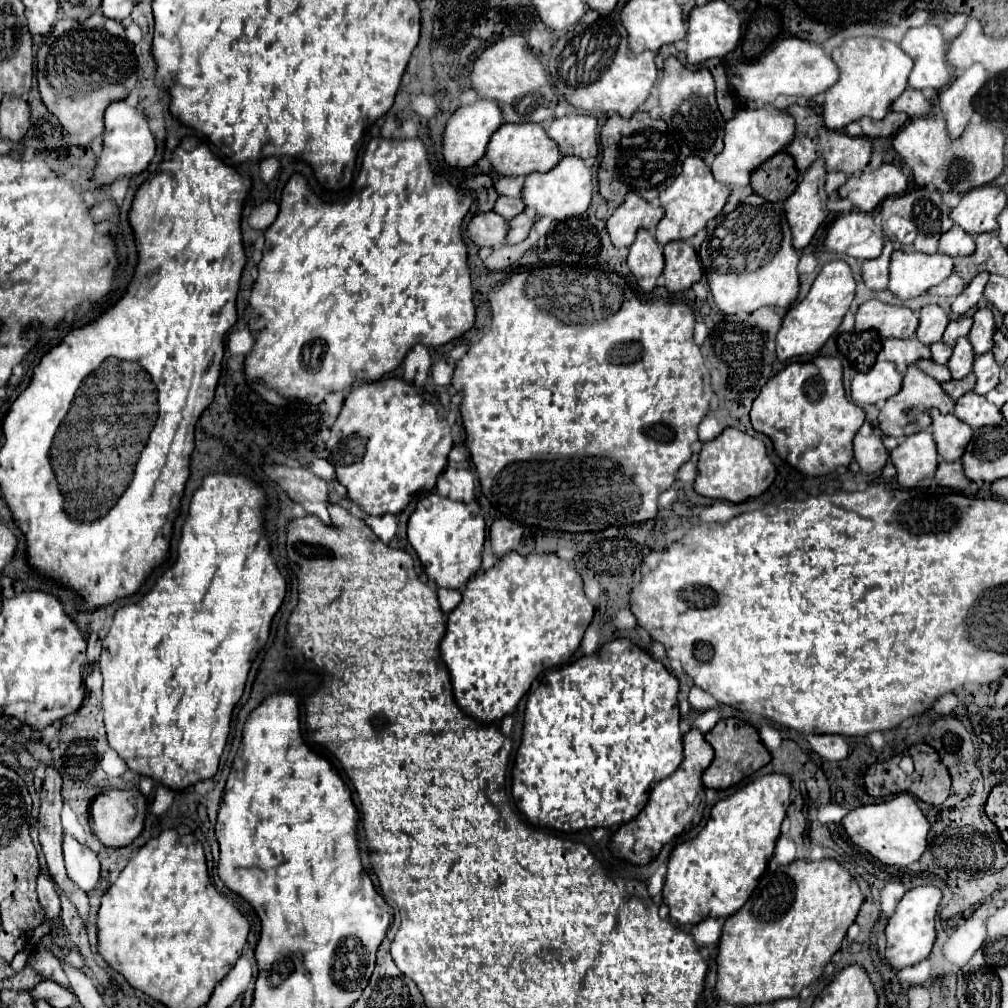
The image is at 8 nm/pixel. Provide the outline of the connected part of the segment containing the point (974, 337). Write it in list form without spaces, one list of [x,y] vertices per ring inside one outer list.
[[[979,308],[973,316],[973,328],[969,332],[969,340],[973,344],[975,354],[985,354],[993,348],[993,334],[995,334],[995,318],[989,308]]]

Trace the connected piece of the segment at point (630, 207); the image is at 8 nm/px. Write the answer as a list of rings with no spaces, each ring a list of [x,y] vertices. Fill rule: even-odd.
[[[627,192],[625,202],[613,212],[607,220],[607,232],[611,236],[613,246],[631,246],[639,228],[655,228],[663,218],[663,208],[659,204],[647,202],[635,192]]]

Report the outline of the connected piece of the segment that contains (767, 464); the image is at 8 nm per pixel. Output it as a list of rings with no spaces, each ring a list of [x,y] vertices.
[[[725,428],[721,436],[705,442],[699,452],[699,474],[695,480],[695,492],[705,498],[745,502],[747,498],[761,496],[775,480],[775,466],[767,456],[767,448],[761,440],[737,430]]]

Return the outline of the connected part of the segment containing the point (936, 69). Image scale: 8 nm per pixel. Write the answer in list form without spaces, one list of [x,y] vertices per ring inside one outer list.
[[[923,24],[919,28],[909,28],[901,40],[901,48],[915,62],[909,76],[911,88],[941,90],[949,84],[951,74],[947,62],[947,44],[939,26]]]

